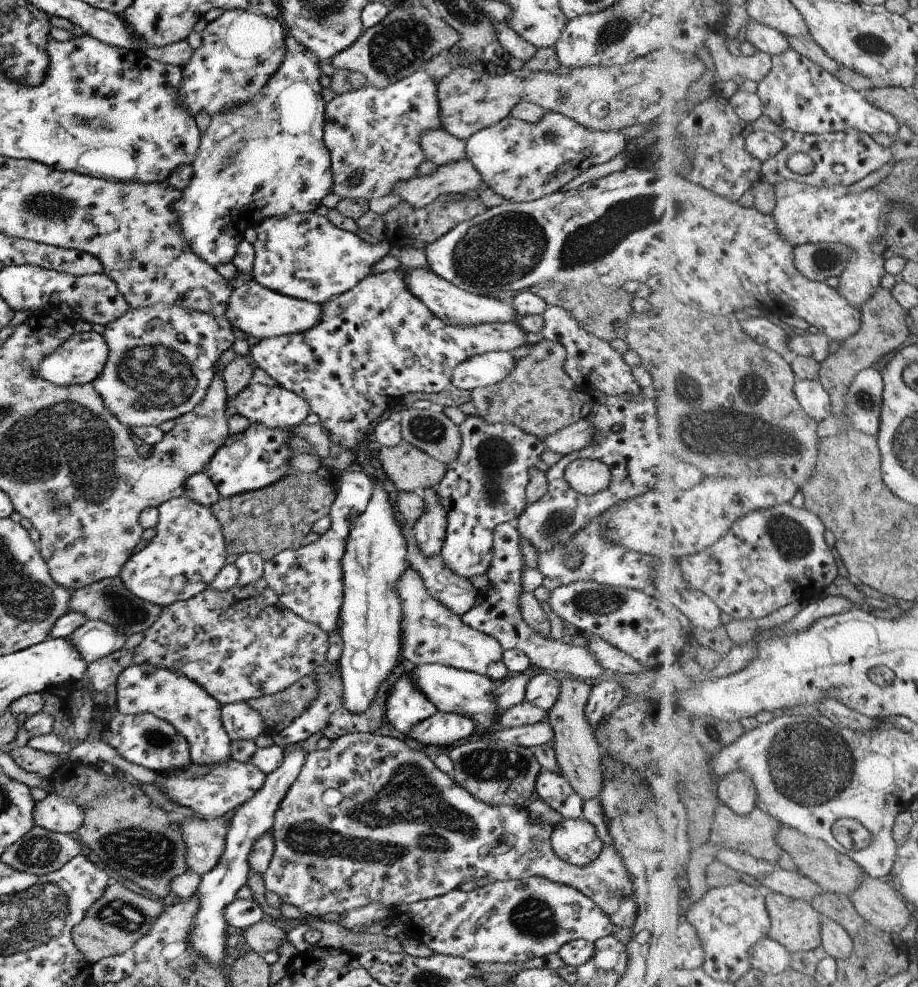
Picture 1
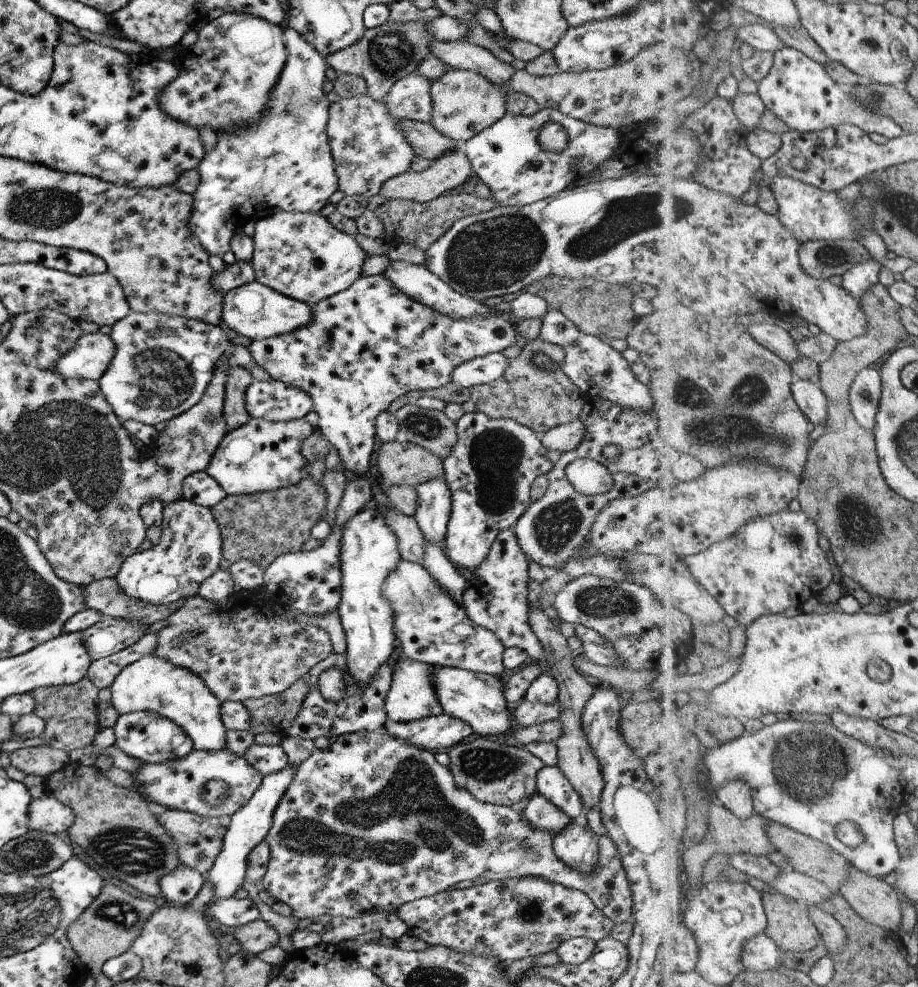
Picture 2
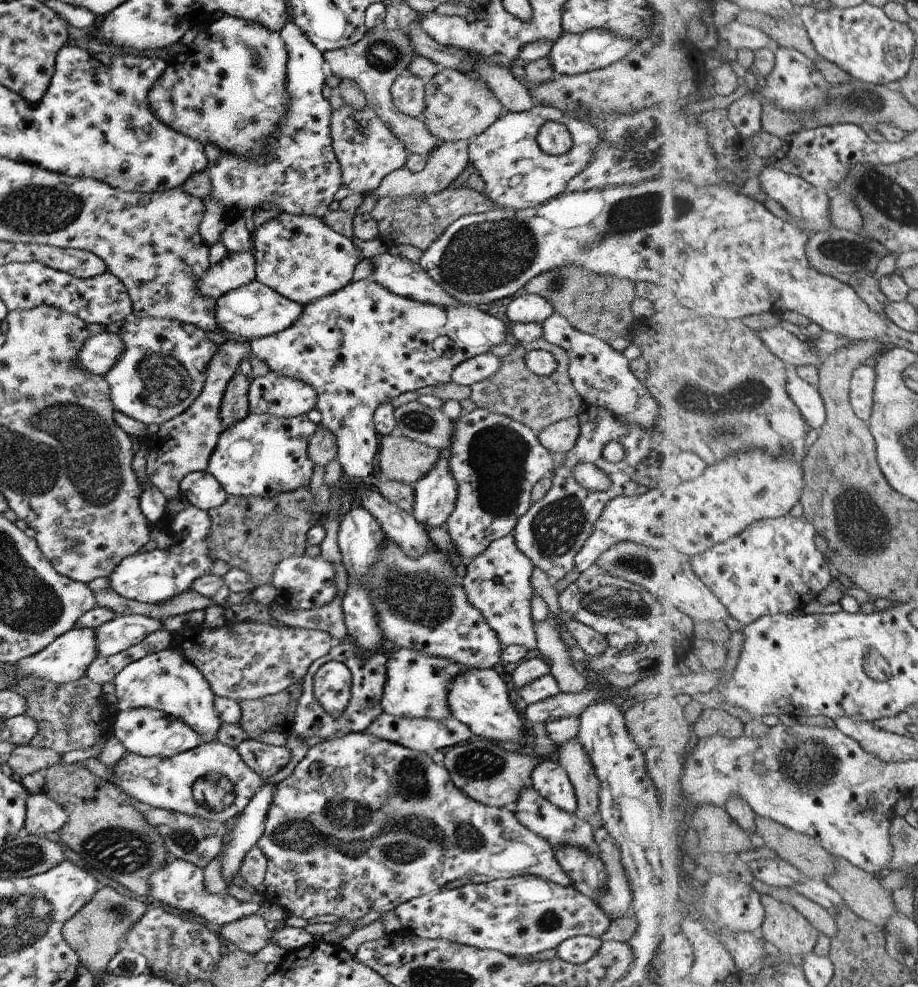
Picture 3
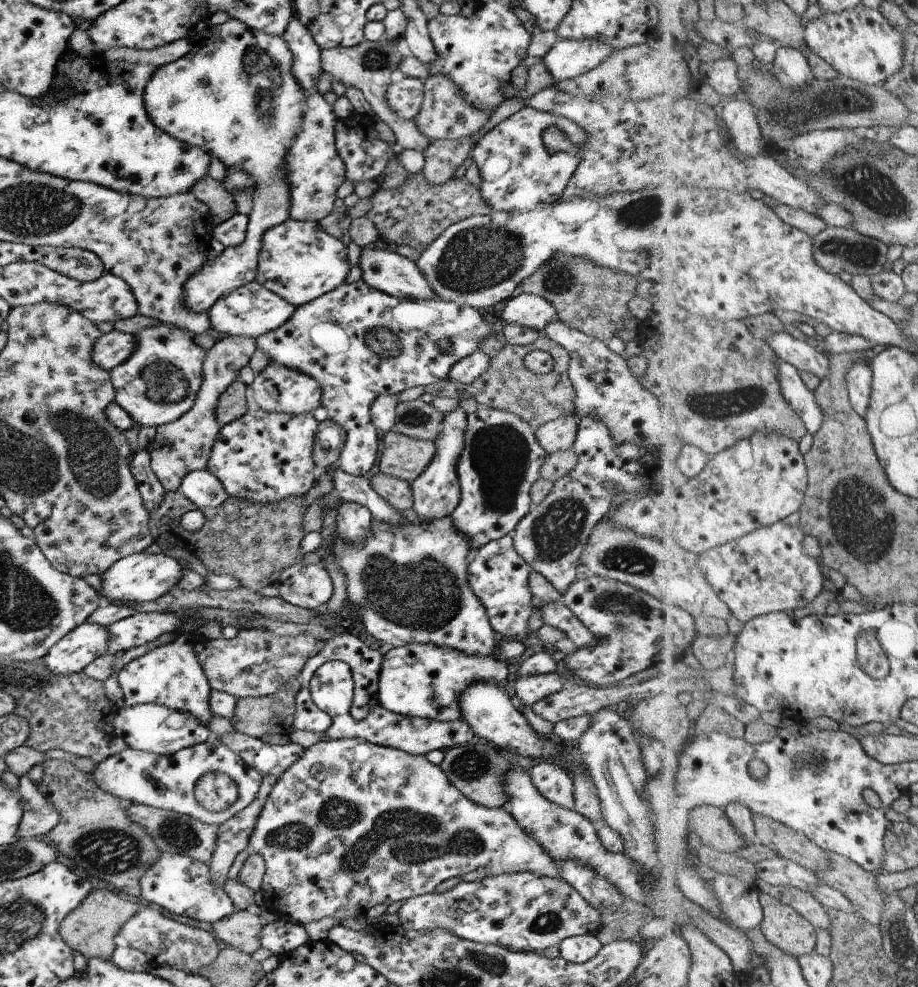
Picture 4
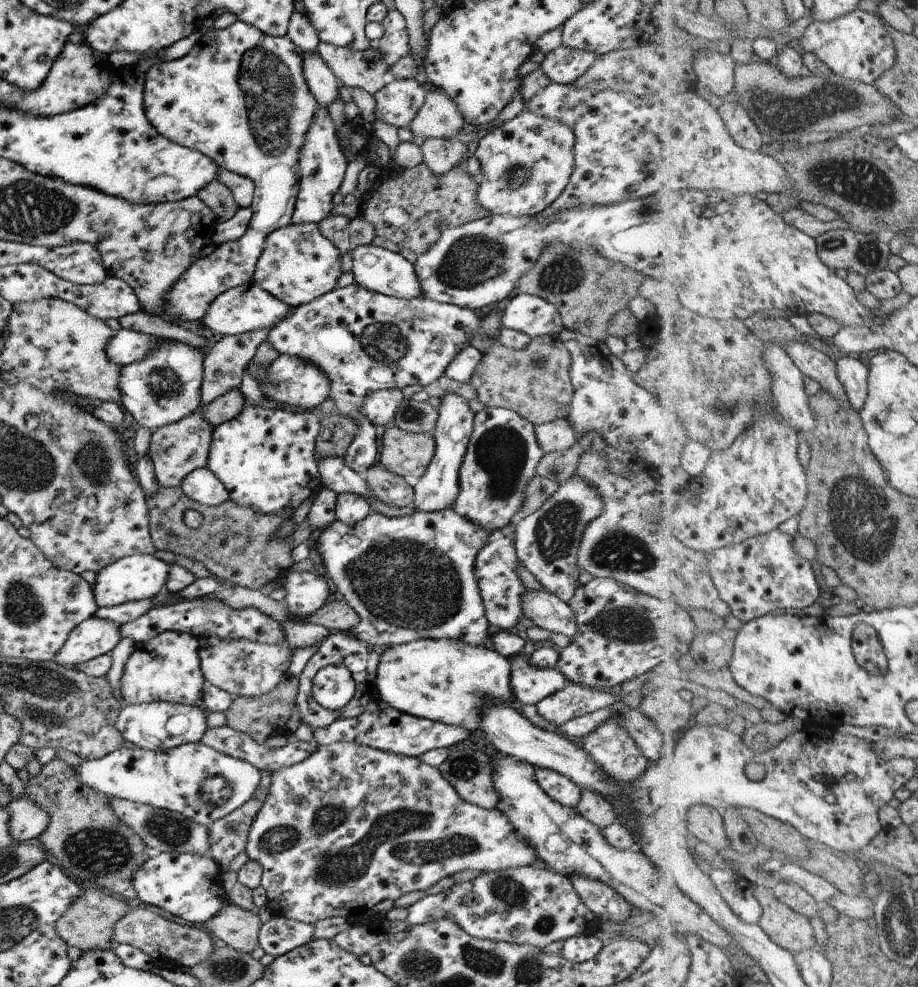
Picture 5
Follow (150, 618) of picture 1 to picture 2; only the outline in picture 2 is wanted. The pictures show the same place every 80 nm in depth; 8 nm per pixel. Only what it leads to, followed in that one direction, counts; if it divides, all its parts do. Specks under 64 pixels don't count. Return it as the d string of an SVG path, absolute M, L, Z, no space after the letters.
M114 577L91 582L81 594L85 609L97 610L102 617L115 620L141 620L145 626L171 616L183 604L183 600L165 606L144 604L125 596Z

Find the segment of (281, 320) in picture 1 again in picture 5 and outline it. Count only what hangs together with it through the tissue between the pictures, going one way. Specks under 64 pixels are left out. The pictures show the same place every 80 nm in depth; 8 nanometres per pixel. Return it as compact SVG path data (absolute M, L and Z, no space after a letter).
M252 282L227 289L218 294L209 304L205 314L201 318L201 324L221 334L238 335L259 329L269 330L281 319L285 318L289 307L278 301L274 296L265 292Z

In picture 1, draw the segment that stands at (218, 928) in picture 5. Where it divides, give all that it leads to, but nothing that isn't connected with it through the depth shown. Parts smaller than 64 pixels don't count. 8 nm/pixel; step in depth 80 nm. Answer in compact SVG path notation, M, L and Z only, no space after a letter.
M261 920L252 924L242 932L242 935L250 950L259 955L275 951L285 939L281 926L271 920Z

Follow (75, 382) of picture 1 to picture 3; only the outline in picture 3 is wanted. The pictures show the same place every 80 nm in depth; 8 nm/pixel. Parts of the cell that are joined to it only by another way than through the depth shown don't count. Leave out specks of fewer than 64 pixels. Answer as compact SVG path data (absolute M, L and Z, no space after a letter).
M117 333L89 335L78 352L76 365L94 375L104 375L122 353L123 343Z

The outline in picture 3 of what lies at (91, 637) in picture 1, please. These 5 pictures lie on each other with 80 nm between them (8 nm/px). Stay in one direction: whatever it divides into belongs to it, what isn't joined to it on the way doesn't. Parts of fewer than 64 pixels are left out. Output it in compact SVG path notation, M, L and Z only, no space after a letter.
M119 615L94 628L97 656L111 656L137 644L161 628L161 620L143 615Z

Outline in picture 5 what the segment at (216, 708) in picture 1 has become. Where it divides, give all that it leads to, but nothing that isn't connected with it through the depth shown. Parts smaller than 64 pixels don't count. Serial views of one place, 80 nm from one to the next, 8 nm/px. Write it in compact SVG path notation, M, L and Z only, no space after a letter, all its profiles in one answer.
M160 632L135 645L123 666L120 696L127 705L165 701L202 706L201 687L205 682L199 668L197 638L189 633Z

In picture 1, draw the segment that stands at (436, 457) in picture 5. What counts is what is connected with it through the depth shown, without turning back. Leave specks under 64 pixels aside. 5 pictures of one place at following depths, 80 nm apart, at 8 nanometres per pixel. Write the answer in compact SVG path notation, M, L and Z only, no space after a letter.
M437 485L419 492L424 502L422 513L414 520L412 527L417 548L425 555L440 552L446 527L446 510L436 495Z

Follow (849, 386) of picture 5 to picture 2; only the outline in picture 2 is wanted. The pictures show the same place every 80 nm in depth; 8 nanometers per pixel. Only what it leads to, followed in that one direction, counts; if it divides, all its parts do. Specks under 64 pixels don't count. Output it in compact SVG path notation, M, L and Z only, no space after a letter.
M865 368L854 381L851 388L851 408L859 424L873 431L877 422L882 398L883 382L880 370Z

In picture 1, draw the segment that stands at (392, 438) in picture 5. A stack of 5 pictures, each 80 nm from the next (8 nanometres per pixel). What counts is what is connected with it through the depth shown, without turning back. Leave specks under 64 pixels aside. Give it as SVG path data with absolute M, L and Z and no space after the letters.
M401 439L395 446L380 447L379 472L384 472L396 491L414 491L438 485L446 466Z

